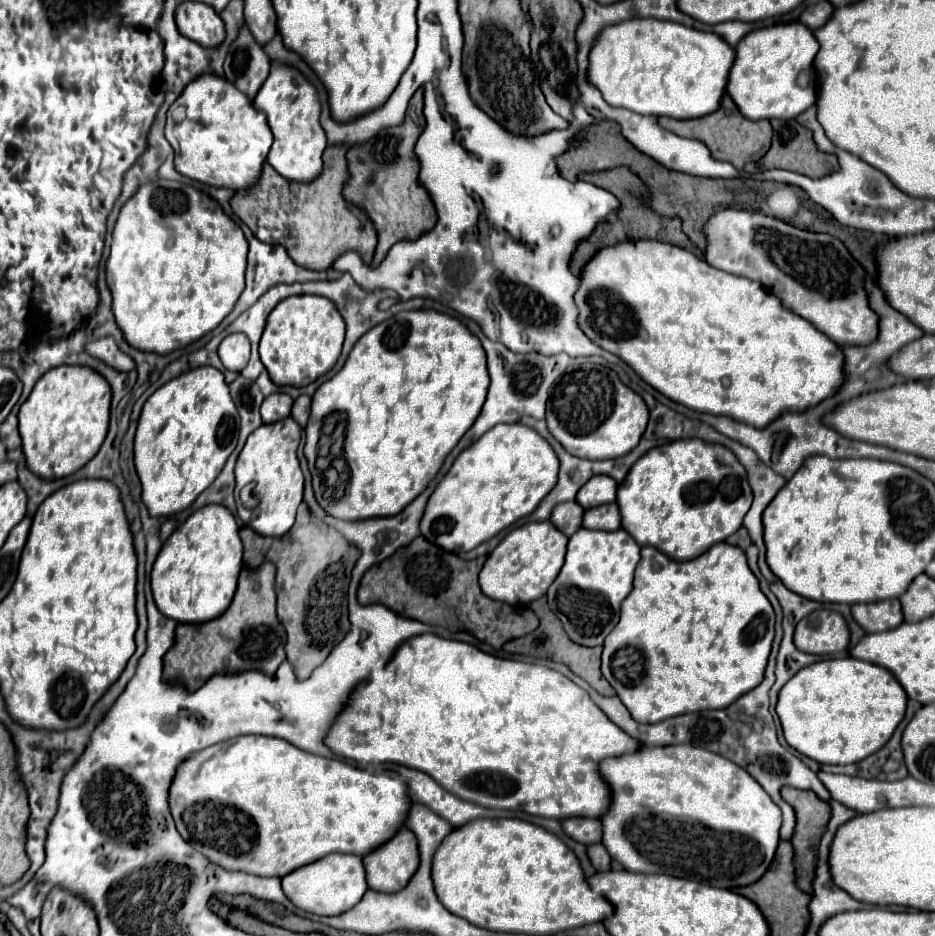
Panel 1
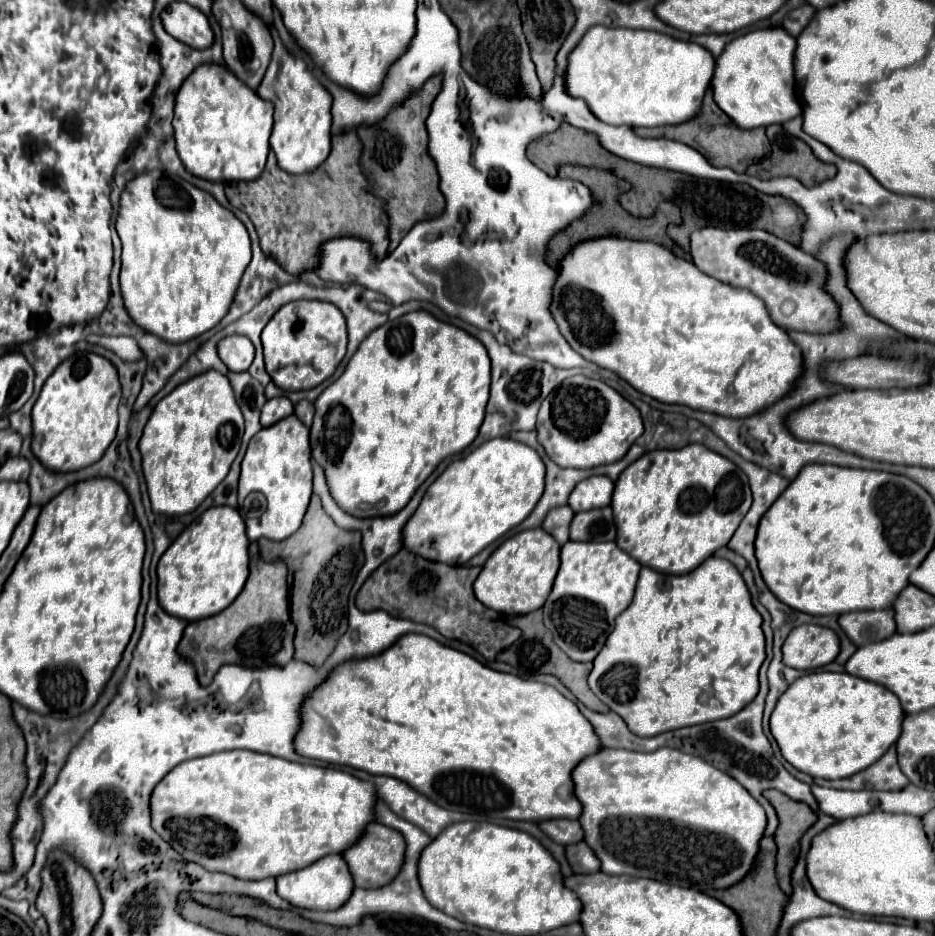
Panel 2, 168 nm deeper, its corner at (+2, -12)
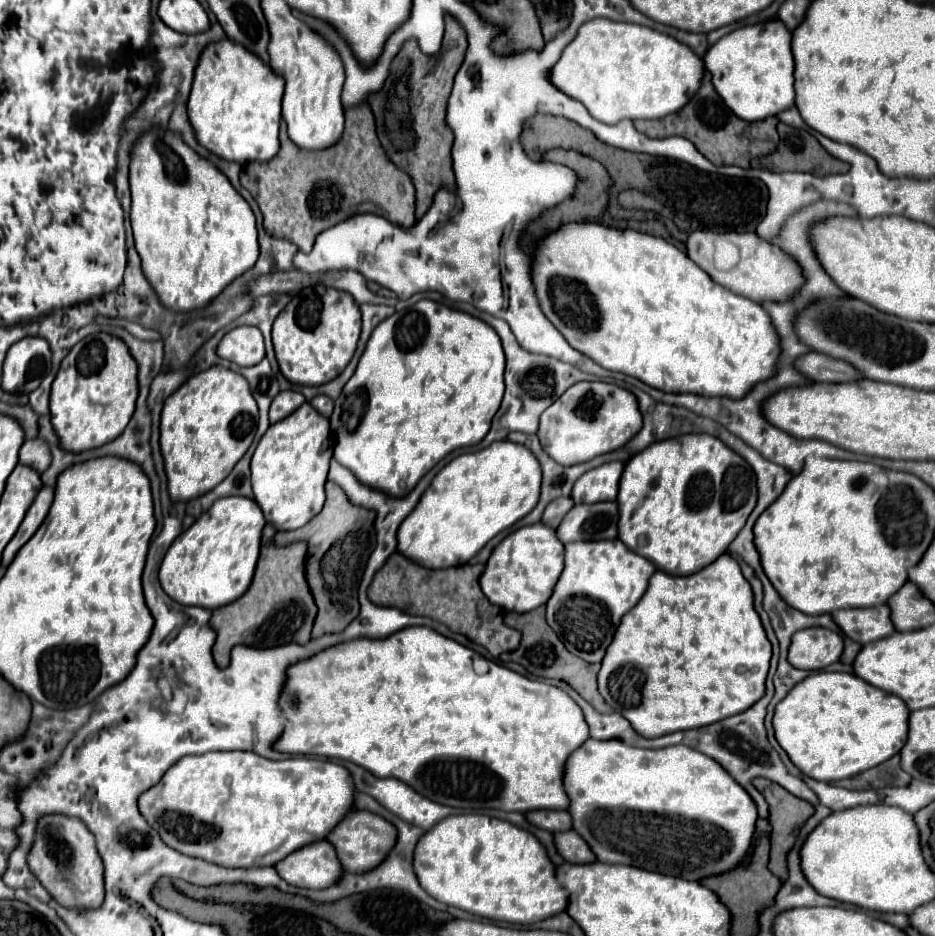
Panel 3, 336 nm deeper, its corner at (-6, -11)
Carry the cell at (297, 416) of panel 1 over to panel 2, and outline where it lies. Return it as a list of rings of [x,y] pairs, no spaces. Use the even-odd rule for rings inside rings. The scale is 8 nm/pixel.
[[[301,400],[297,406],[295,406],[295,414],[301,418],[301,422],[309,428],[311,422],[313,422],[313,416],[315,416],[315,406],[313,402],[309,400]]]

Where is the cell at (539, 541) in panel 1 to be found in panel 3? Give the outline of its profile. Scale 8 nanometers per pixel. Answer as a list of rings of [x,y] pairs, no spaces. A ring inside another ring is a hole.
[[[543,523],[521,527],[509,533],[491,553],[485,571],[481,575],[481,589],[485,597],[505,609],[515,613],[533,611],[549,601],[553,587],[563,571],[563,543],[557,539],[557,533]]]

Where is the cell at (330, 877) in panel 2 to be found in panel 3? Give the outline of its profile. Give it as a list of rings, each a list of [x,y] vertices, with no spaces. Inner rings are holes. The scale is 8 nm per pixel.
[[[317,841],[291,853],[287,859],[279,861],[275,869],[289,885],[313,891],[331,887],[341,873],[345,873],[341,863],[337,863],[337,853],[327,841]]]

